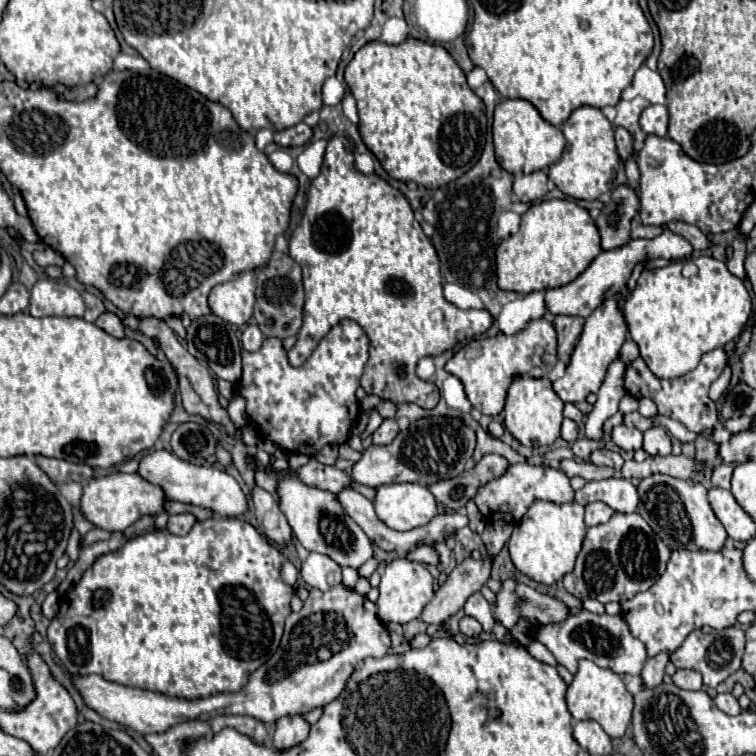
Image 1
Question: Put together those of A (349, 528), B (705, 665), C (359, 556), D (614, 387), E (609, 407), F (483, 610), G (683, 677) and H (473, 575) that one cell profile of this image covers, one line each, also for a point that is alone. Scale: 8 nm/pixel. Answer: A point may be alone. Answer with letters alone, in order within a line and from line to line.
A C
B
D E
F
G
H

